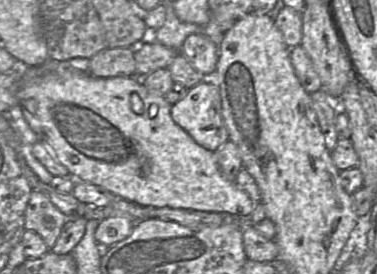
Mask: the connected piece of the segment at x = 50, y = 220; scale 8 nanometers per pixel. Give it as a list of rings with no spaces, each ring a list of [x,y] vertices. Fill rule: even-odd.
[[[33,190],[25,210],[25,230],[36,232],[51,250],[67,222],[65,216],[42,192]]]

